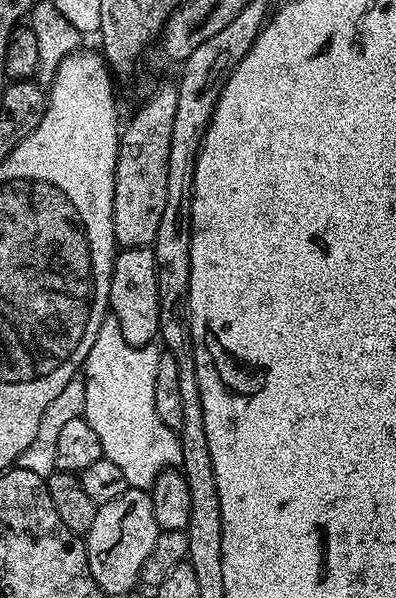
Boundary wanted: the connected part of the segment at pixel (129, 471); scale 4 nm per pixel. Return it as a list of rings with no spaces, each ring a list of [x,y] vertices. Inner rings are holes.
[[[107,315],[99,327],[99,335],[95,335],[95,343],[83,366],[86,387],[85,421],[91,423],[91,431],[99,435],[103,456],[115,463],[119,471],[123,471],[123,479],[127,479],[131,489],[152,490],[155,479],[162,471],[181,464],[181,438],[163,423],[163,419],[159,419],[159,411],[155,411],[155,367],[160,358],[161,353],[156,344],[127,343],[127,339],[123,339],[123,331],[119,331],[119,319]]]

